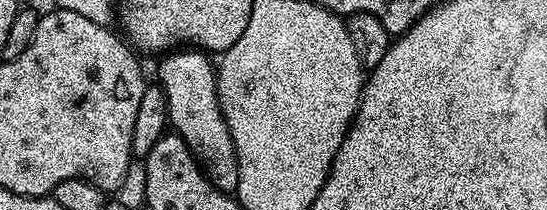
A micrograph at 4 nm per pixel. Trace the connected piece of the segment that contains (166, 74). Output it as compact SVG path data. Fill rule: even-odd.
M179 48L168 53L159 66L157 84L167 97L167 121L174 133L180 134L211 182L221 191L234 192L239 179L237 148L229 136L229 124L221 112L215 83L216 67L198 48Z

